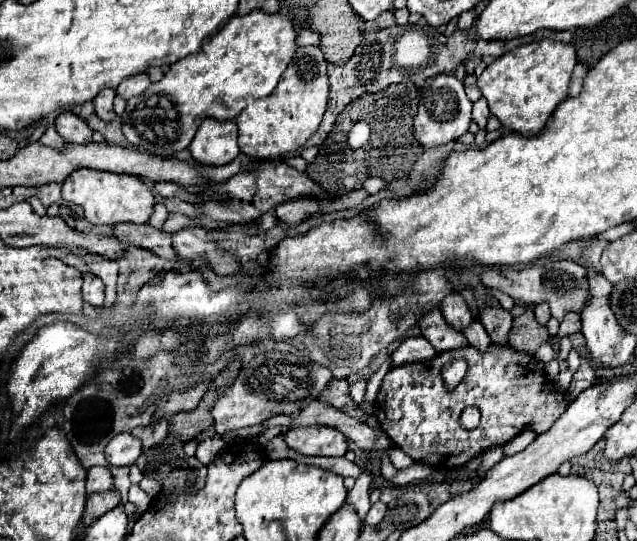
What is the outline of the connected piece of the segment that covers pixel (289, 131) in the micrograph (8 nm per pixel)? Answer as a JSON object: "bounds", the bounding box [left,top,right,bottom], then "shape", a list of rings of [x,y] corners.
{"bounds":[236,46,328,160],"shape":[[[302,46],[298,50],[300,56],[294,56],[274,92],[262,100],[250,102],[250,106],[246,106],[236,118],[240,150],[252,158],[272,160],[294,152],[306,144],[322,122],[328,102],[328,64],[318,46]]]}

